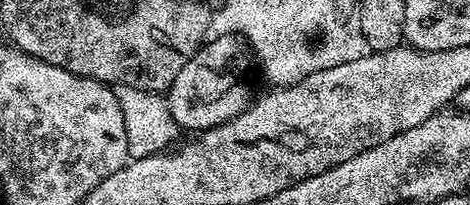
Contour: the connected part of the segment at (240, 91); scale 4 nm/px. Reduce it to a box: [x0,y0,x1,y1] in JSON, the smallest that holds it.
[165,35,253,133]

